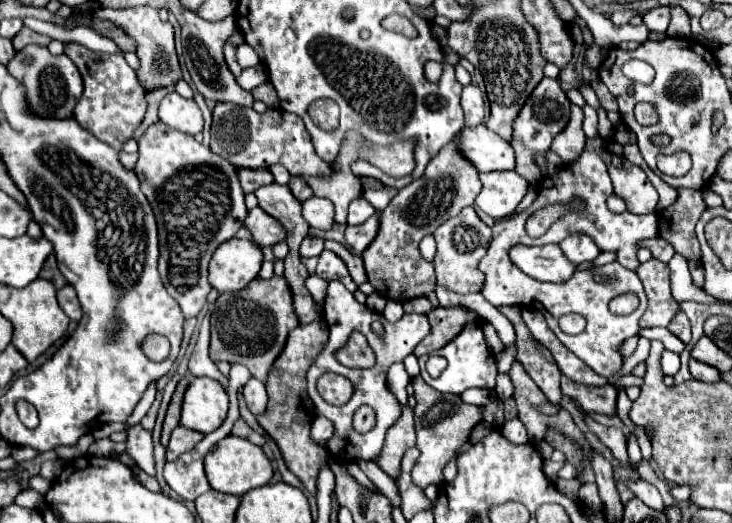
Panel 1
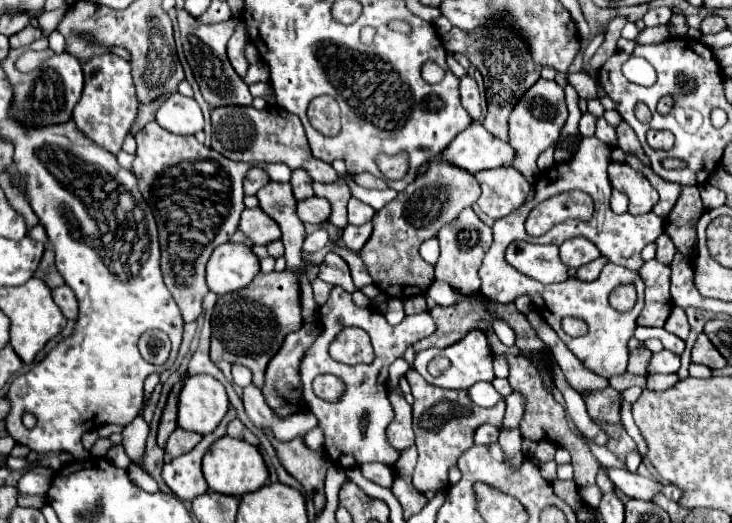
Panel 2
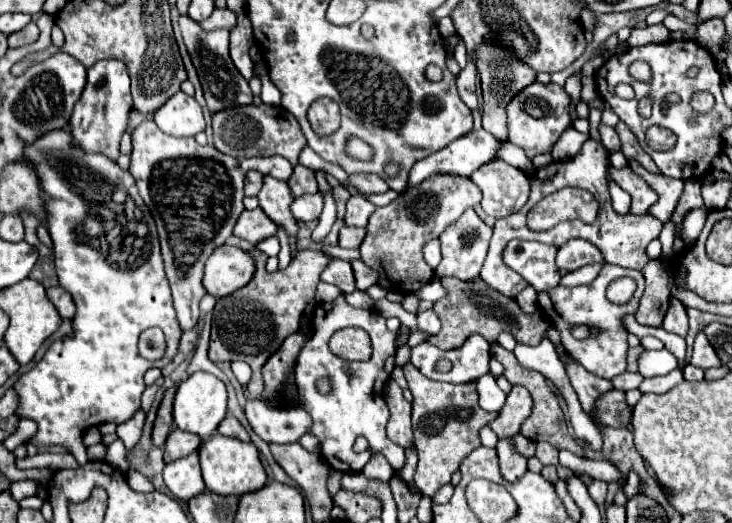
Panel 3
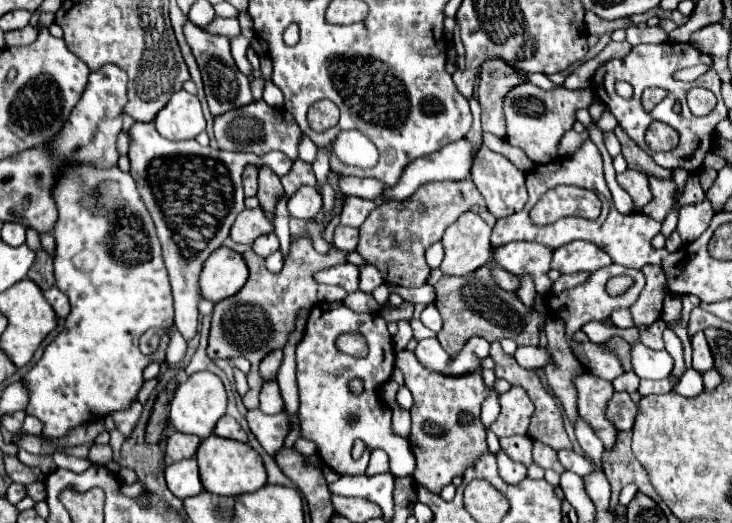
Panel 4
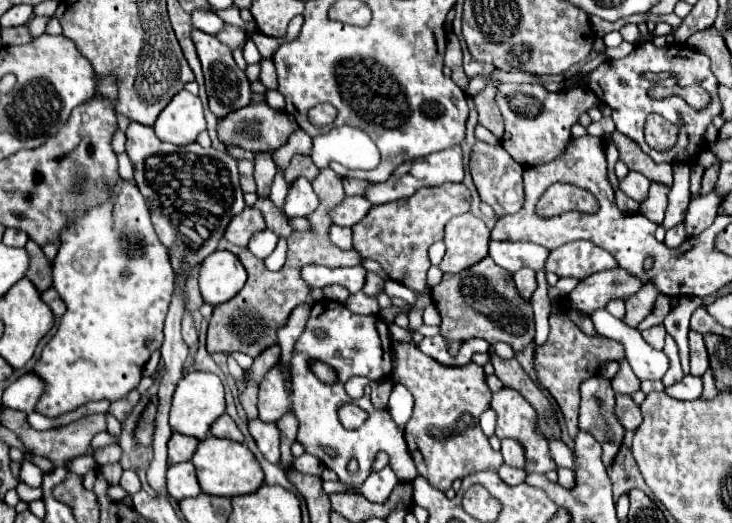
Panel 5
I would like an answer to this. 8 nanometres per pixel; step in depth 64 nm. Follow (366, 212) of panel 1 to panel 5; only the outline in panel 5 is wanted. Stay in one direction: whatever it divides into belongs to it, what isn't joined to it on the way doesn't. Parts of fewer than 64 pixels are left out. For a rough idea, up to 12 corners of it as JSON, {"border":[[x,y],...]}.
{"border":[[344,196],[330,210],[336,226],[360,222],[372,204],[362,196]]}

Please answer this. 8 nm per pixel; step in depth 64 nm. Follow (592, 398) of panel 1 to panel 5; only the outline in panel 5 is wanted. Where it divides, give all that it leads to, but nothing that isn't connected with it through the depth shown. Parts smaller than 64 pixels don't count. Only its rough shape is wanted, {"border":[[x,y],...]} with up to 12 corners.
{"border":[[616,396],[616,416],[626,430],[640,426],[640,408]]}

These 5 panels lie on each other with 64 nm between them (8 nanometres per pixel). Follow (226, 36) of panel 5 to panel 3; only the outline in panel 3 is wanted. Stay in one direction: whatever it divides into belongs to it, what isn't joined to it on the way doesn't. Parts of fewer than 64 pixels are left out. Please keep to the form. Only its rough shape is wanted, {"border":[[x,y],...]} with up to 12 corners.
{"border":[[214,8],[208,20],[200,26],[210,30],[236,28],[236,14],[232,10]]}

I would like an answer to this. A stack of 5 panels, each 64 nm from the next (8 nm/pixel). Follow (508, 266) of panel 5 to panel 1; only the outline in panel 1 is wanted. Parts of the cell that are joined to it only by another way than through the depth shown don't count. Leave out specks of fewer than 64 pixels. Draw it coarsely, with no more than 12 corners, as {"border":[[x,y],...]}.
{"border":[[558,244],[510,250],[524,274],[542,282],[566,282],[576,266]]}

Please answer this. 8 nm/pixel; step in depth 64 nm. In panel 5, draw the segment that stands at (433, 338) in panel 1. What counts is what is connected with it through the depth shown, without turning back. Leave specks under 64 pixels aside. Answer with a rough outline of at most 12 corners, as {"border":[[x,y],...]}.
{"border":[[490,256],[432,288],[440,334],[534,338],[530,302]]}

